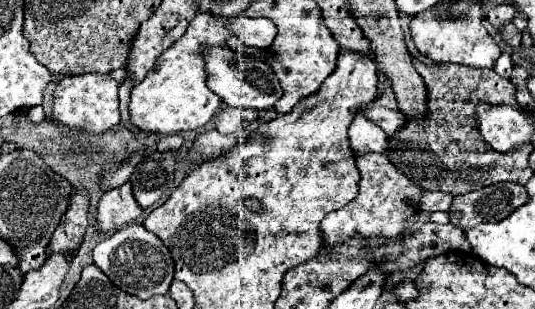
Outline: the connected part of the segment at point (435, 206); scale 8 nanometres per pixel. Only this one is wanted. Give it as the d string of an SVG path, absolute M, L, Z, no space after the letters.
M425 192L421 196L421 210L423 212L449 212L451 208L451 196L447 192Z

